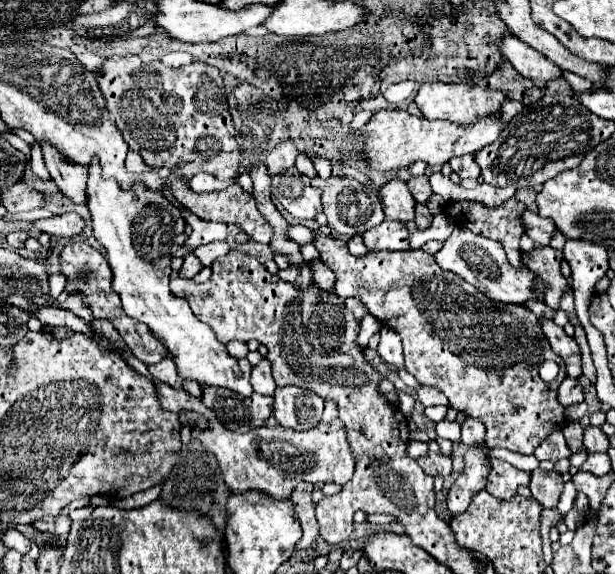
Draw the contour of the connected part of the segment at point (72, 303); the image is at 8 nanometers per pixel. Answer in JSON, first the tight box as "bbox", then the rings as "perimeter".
{"bbox":[59,295,93,321],"perimeter":[[[69,295],[63,303],[59,303],[59,307],[63,307],[63,309],[71,309],[71,313],[75,313],[77,317],[81,317],[81,319],[85,319],[85,321],[93,321],[91,311],[83,305],[83,301],[81,301],[79,297],[81,297],[81,295]]]}

